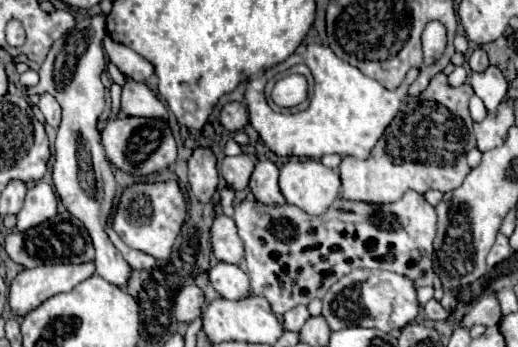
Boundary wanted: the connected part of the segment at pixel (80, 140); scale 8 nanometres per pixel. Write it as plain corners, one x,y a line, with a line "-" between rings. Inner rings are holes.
92,16
78,22
66,36
52,44
38,72
40,82
36,86
28,87
26,91
28,96
48,92
62,104
62,122
54,142
52,176
56,194
60,196
66,210
84,222
96,248
96,274
108,280
110,284
126,290
132,270
104,232
116,192
114,174
100,144
100,132
96,130
98,116
104,110
104,86
100,82
100,74
106,68
102,50
104,36
106,36
104,16

